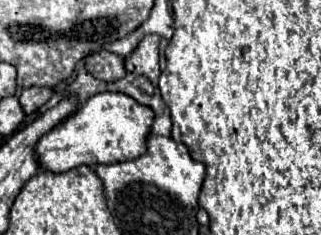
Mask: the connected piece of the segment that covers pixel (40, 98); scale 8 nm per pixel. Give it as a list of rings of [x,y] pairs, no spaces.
[[[32,86],[32,88],[22,90],[22,94],[18,96],[18,100],[20,100],[20,106],[22,106],[24,114],[32,114],[42,104],[46,104],[50,100],[50,96],[52,96],[50,88],[36,88],[36,86]]]

